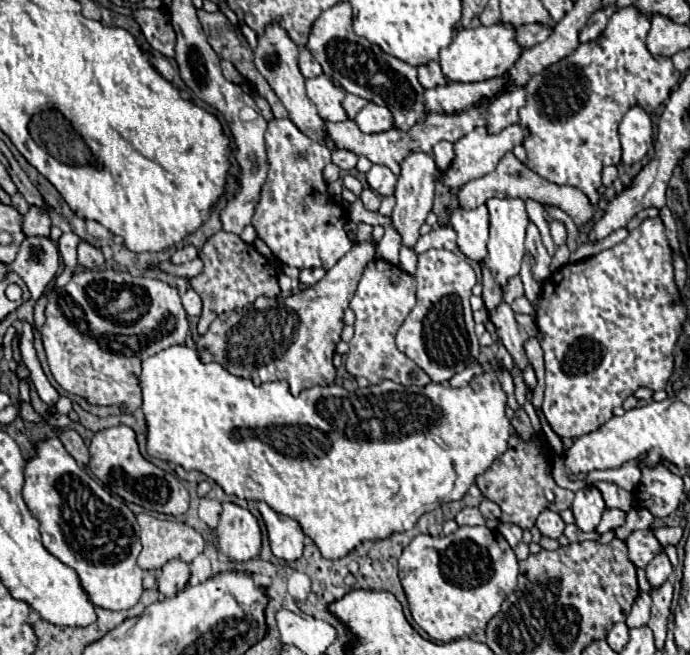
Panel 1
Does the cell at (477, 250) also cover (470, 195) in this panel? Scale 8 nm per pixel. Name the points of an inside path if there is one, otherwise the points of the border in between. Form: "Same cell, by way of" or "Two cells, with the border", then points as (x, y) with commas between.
Two cells, with the border (458, 208), (464, 210), (471, 210), (486, 204)

